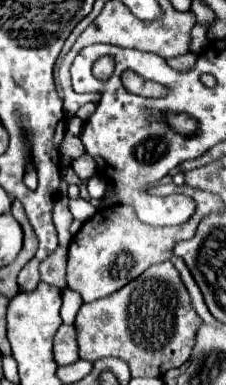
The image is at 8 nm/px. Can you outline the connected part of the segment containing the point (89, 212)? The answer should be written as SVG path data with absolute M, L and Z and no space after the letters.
M70 199L70 213L74 215L76 221L88 221L94 213L96 213L96 207L90 205L88 201L84 199Z

